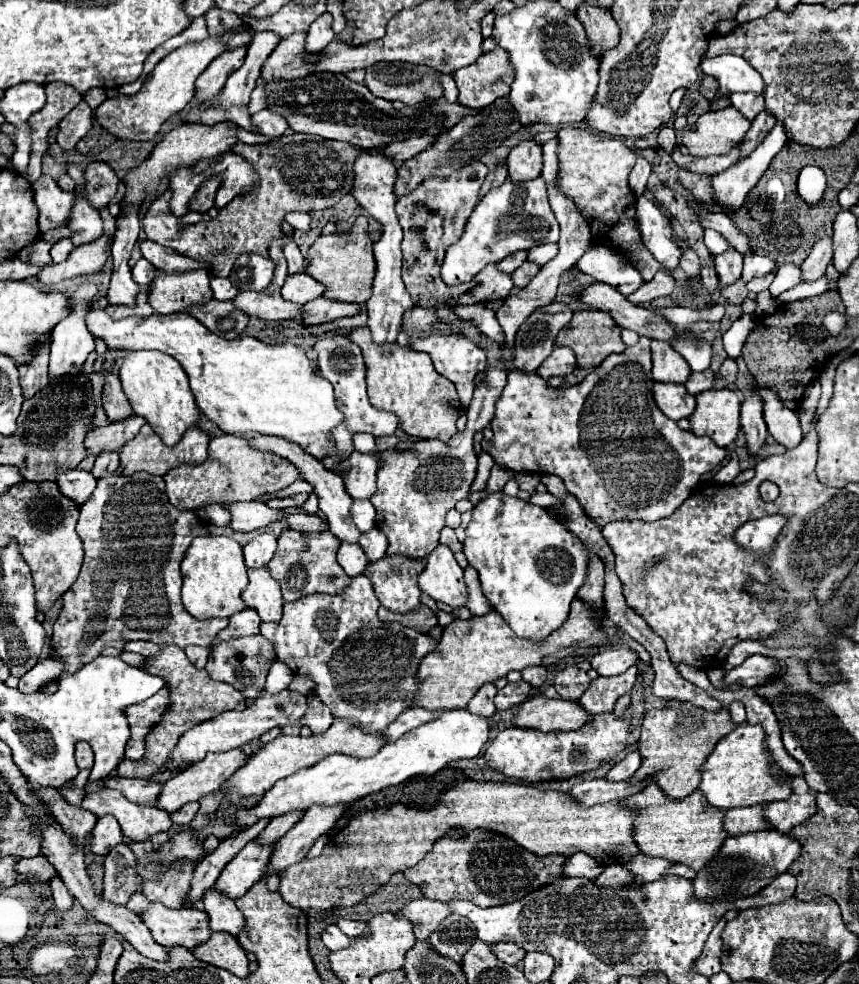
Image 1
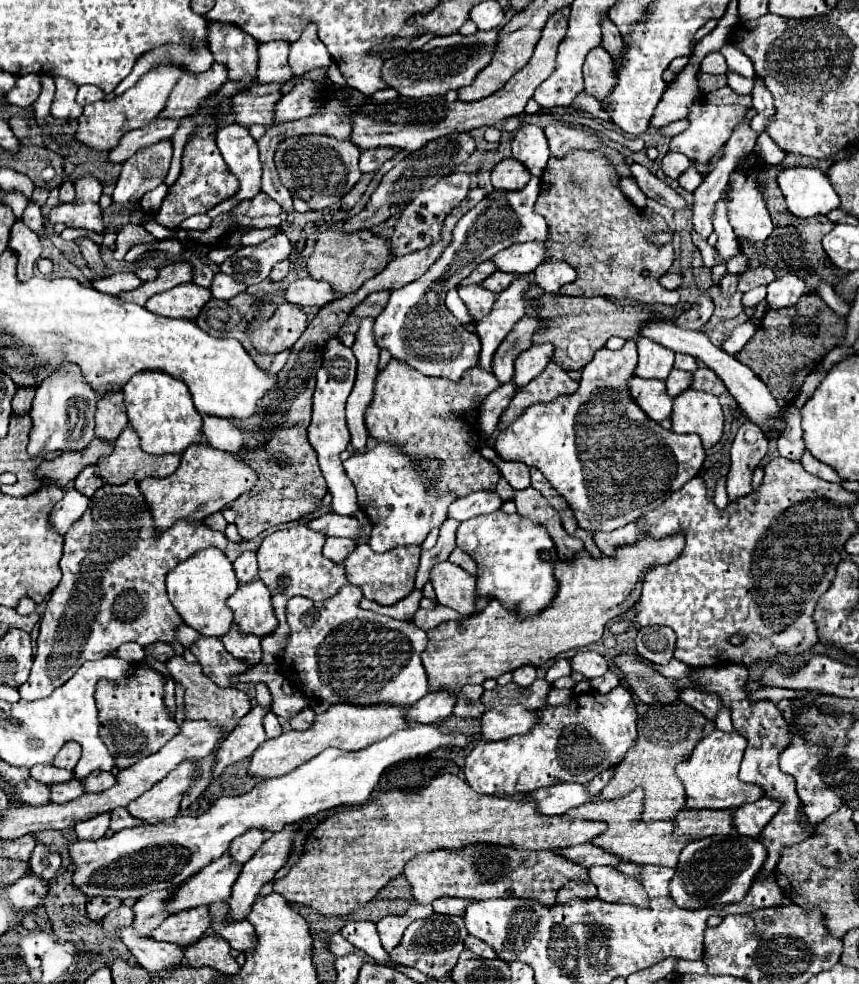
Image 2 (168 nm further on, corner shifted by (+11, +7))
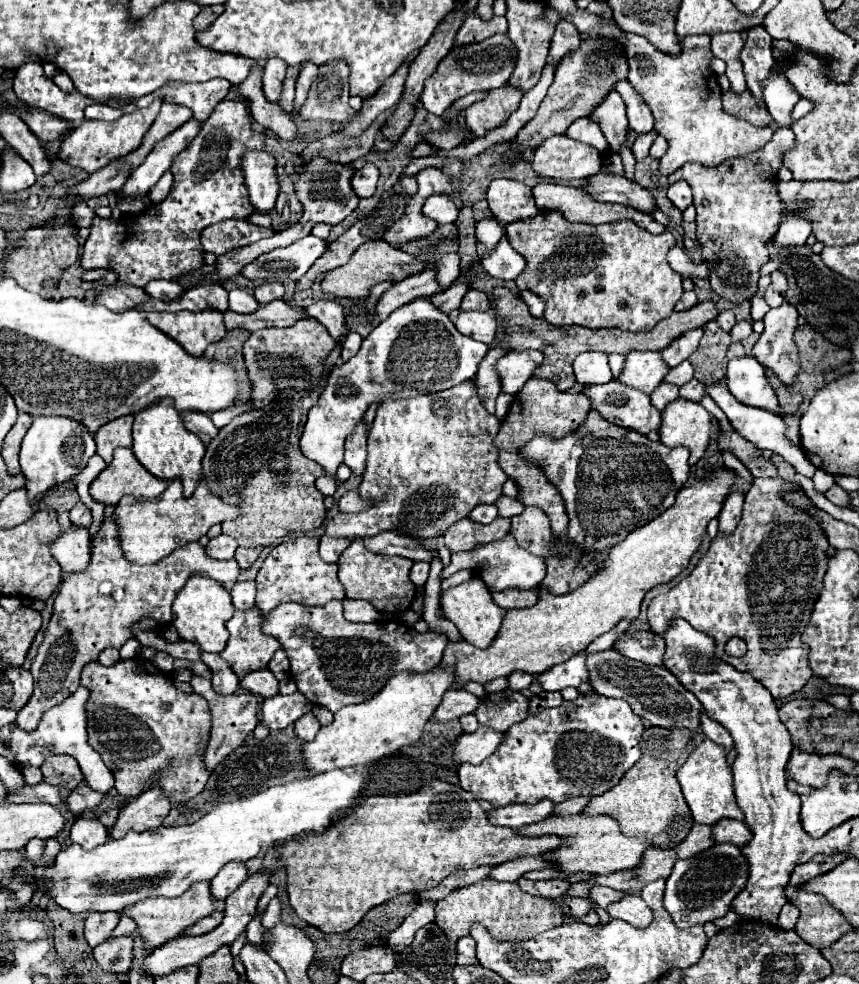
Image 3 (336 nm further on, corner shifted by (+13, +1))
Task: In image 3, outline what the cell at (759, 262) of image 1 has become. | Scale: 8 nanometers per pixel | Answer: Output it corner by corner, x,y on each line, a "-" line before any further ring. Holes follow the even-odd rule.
720,310
716,320
718,320
720,328
724,328
726,332
730,332
730,330
732,330
732,326
736,324
736,318
734,318
734,312
732,312
732,310

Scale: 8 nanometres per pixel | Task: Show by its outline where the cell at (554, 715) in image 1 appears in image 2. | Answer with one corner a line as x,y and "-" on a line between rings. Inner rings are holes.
496,706
480,718
482,740
506,740
514,734
526,734
536,724
536,712
522,706

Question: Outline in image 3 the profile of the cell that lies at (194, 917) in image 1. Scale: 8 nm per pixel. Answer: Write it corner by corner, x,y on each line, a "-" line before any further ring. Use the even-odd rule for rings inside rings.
216,910
216,912
212,912
210,916
206,916
206,918
202,918
202,920
198,920
196,924
192,924
190,928
186,928
182,934
192,934
192,936
198,936
198,934
206,934
206,932
210,932
210,930
214,930
220,922
222,922
222,918
224,918
224,912
222,910

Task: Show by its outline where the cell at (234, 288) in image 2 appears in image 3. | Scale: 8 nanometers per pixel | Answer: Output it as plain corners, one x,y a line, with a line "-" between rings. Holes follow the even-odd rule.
232,288
228,292
228,304
230,304
230,310
234,312
240,312
240,314
248,314
248,312
254,312
256,310
256,298
252,292
248,292
246,288

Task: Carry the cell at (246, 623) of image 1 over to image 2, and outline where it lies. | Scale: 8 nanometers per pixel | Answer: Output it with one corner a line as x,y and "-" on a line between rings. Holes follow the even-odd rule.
232,626
226,638
222,638
226,650
238,658
240,662
246,662
248,666
256,666
262,662
262,650
260,650
260,638
256,636
242,636
238,626

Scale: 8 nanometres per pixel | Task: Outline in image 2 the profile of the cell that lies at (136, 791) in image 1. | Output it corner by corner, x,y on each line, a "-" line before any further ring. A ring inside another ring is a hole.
94,772
82,780
82,786
86,786
86,792
104,792
114,784
116,784
116,778
110,772

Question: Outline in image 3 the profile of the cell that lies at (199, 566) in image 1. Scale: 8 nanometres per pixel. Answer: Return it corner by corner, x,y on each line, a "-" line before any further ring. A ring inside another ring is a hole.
192,574
172,602
172,624
178,630
180,638
188,642
198,642
204,652
224,650
224,644
228,642
228,630
224,624
232,618
232,614
234,606
228,588
222,582
202,574

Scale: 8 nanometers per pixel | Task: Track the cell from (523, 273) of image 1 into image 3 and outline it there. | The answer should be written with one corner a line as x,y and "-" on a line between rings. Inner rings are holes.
472,288
472,290
464,296
460,308
468,308
468,310
472,310
472,308
476,308
476,310
492,310
492,302
490,302
490,298
488,298
486,292

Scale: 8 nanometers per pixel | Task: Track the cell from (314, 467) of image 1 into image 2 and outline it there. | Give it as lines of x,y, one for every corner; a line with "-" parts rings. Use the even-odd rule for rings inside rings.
202,416
204,420
204,436
206,442
218,450
226,450
226,452
238,452
244,444
244,434
242,430
234,428
230,422
226,422
226,418
210,418
210,416

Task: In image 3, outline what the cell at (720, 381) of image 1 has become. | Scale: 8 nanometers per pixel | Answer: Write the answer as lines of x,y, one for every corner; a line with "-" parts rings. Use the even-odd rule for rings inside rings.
692,378
688,384
684,384
680,388
680,396
686,398
686,400
692,400
692,402
700,402
706,394
706,386
702,382
698,382
696,378

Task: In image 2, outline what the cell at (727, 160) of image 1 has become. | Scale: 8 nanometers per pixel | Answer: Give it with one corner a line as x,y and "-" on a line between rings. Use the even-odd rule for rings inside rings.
690,166
682,176
680,176
680,180
678,180
678,184
686,190
686,192
694,192
698,186
700,186
700,182
702,182
702,176
698,174
698,172
694,172
696,168
694,166

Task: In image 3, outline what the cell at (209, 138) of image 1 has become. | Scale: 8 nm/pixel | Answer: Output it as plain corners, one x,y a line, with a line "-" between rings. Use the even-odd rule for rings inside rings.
300,64
288,66
286,80
284,80
284,84
282,84
282,94
280,94
278,106
280,106
284,112
294,112
294,82
296,82
296,72
298,72
298,68
300,68

